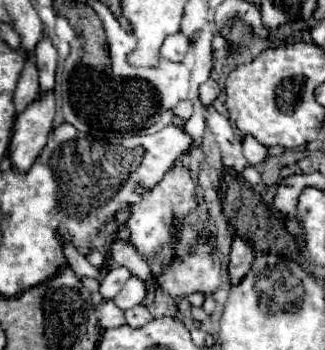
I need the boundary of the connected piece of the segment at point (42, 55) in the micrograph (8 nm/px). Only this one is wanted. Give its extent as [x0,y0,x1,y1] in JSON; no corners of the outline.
[35,37,57,93]

